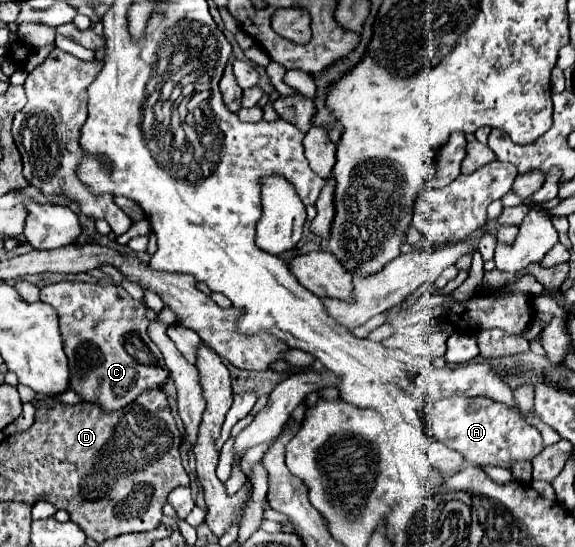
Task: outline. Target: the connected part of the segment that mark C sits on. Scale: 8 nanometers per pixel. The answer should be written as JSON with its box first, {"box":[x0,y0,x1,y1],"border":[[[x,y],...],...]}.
{"box":[40,282,168,410],"border":[[[56,282],[56,284],[48,284],[40,290],[40,300],[44,300],[46,304],[54,306],[58,316],[60,316],[60,332],[64,338],[64,352],[68,356],[68,364],[70,364],[70,388],[74,392],[78,392],[84,402],[96,402],[100,404],[104,410],[116,410],[116,408],[124,408],[124,404],[128,404],[130,400],[136,400],[136,396],[140,396],[140,392],[148,390],[148,388],[156,388],[162,386],[168,378],[168,368],[164,364],[164,356],[160,352],[160,348],[150,340],[148,336],[148,318],[146,318],[146,308],[136,302],[122,286],[114,286],[114,284],[88,284],[88,282]]]}

